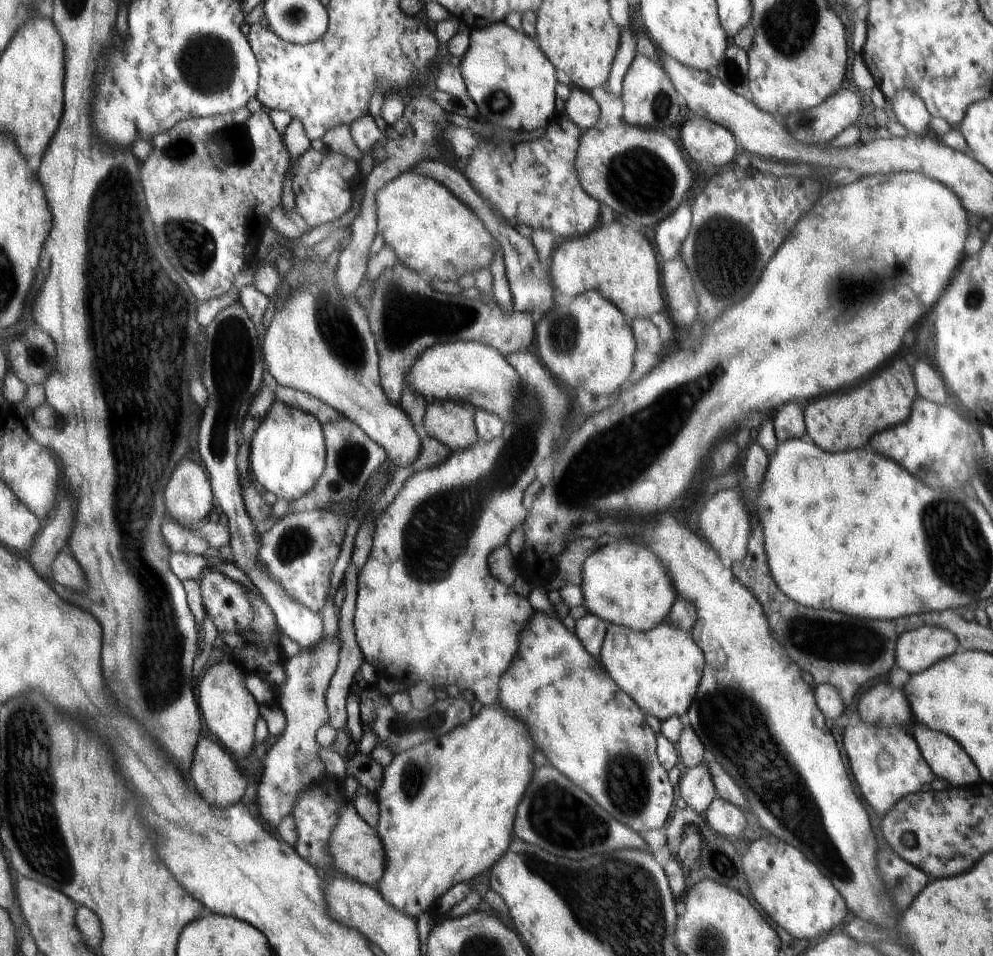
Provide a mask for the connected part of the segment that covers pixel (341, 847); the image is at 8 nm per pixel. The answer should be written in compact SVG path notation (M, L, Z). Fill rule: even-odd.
M345 797L344 805L341 822L333 832L330 852L334 854L334 860L337 861L338 868L341 869L339 875L350 876L361 884L374 886L374 884L381 882L382 876L387 870L385 844L381 840L378 830L358 815L351 800Z

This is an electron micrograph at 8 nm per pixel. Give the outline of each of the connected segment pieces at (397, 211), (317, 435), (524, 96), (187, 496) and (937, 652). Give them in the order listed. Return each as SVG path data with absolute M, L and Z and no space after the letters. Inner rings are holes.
M402 172L377 196L377 232L403 266L427 279L458 281L464 274L493 263L494 236L485 222L446 185L433 177Z
M274 401L272 408L256 428L249 445L250 471L264 490L278 499L294 501L312 492L324 473L326 446L316 417L301 409Z
M505 21L488 23L488 26L470 30L469 40L470 45L468 46L468 50L466 50L466 54L461 57L460 74L463 77L468 94L470 94L472 101L474 101L476 106L478 106L478 110L480 110L480 114L482 114L482 116L484 116L484 118L486 118L486 120L488 120L492 125L496 124L496 126L504 126L504 128L514 130L514 132L516 132L516 130L528 130L528 132L530 132L538 128L546 130L551 122L554 121L554 118L559 116L558 110L556 110L556 84L558 84L558 70L557 66L553 65L549 58L542 53L536 40L526 36L523 32L513 30L510 26L506 25Z
M184 460L177 471L174 472L173 480L166 492L166 506L169 511L169 517L180 522L183 526L196 529L205 519L210 517L214 511L218 511L213 490L213 482L208 476L205 464L196 460Z
M925 625L901 633L897 641L898 665L910 675L918 674L959 649L960 642L948 629Z

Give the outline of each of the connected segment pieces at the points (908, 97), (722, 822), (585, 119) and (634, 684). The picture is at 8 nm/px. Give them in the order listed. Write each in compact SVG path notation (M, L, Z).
M902 88L893 99L894 114L898 122L913 134L926 134L932 125L932 114L928 106L914 90Z
M720 796L713 801L712 806L704 818L713 832L722 834L726 838L738 836L744 826L746 826L746 816L737 805L731 804L728 800L723 800Z
M572 87L570 97L565 105L565 114L573 124L585 132L599 125L601 113L590 92Z
M667 621L647 632L634 632L632 628L608 623L605 638L598 649L605 672L650 716L662 722L687 714L704 670L704 656L694 644L693 634L682 632Z

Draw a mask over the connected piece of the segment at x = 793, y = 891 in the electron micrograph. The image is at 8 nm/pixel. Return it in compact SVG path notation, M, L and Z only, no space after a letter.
M768 834L752 840L742 860L754 903L794 939L816 940L846 922L847 901L841 890L800 849Z

